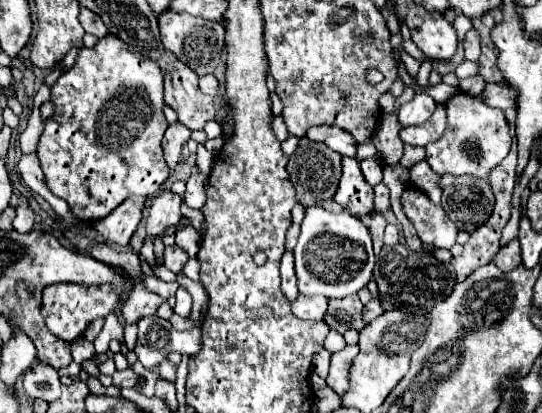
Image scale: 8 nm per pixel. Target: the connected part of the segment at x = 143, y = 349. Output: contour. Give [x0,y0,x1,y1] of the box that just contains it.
[135,316,201,370]

